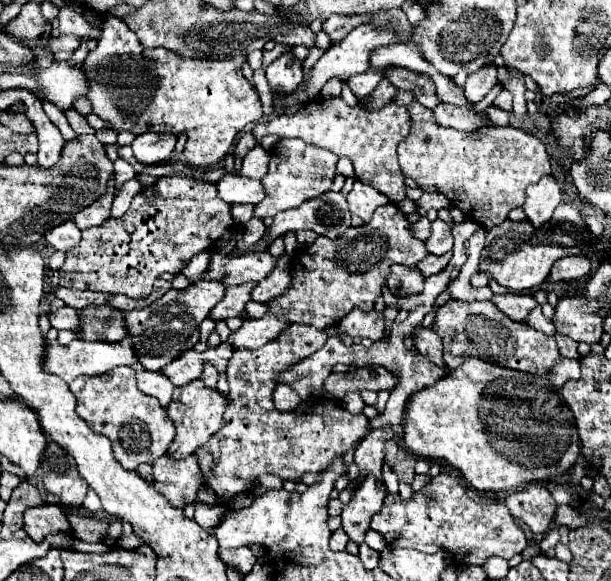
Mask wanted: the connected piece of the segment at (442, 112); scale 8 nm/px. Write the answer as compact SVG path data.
M438 104L436 108L432 108L432 114L434 114L436 122L444 128L472 132L482 126L482 118L478 118L478 114L466 114L466 110L458 110L456 106Z

